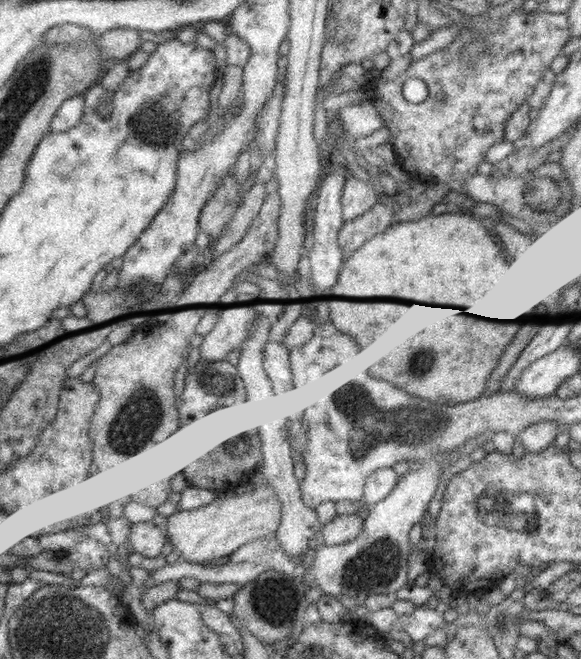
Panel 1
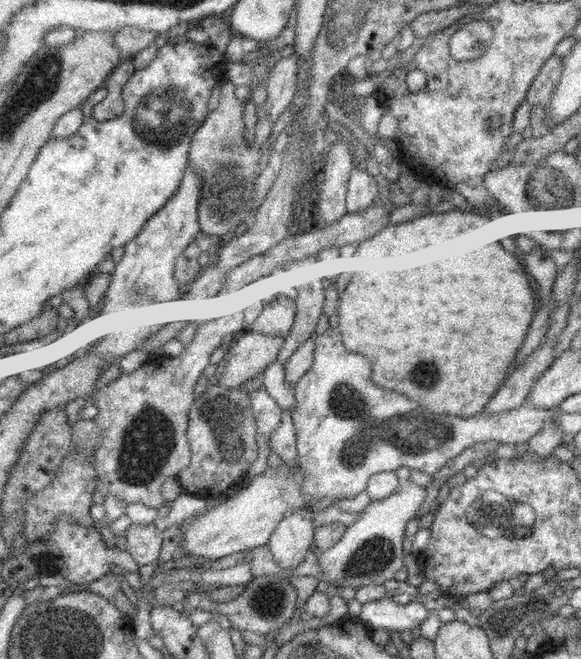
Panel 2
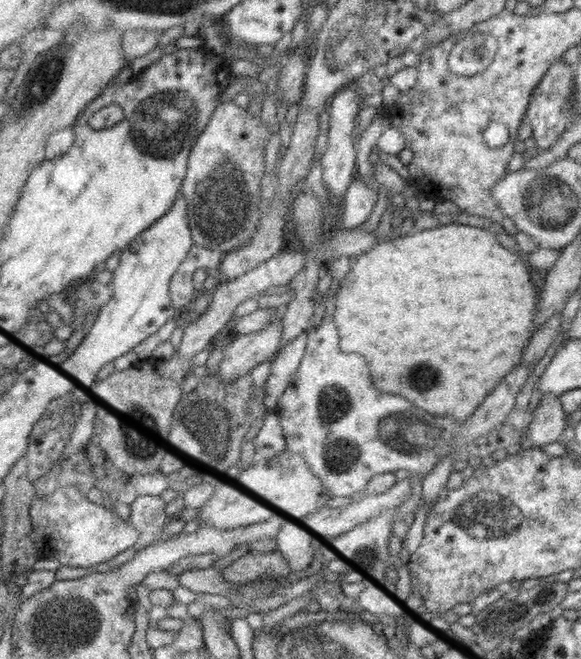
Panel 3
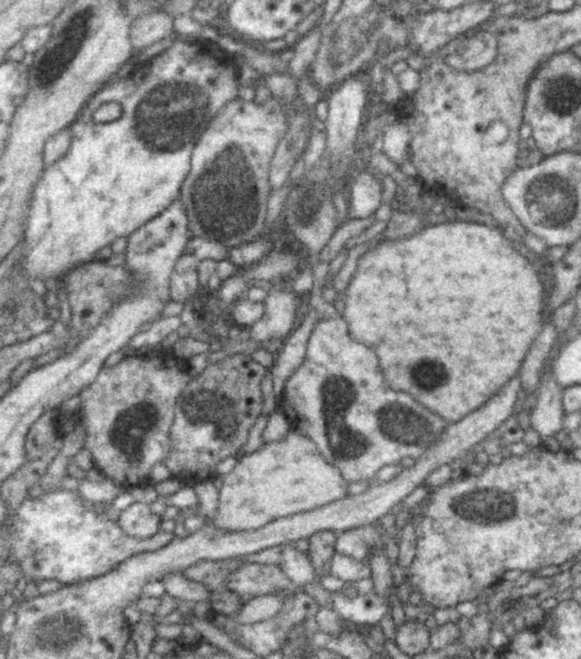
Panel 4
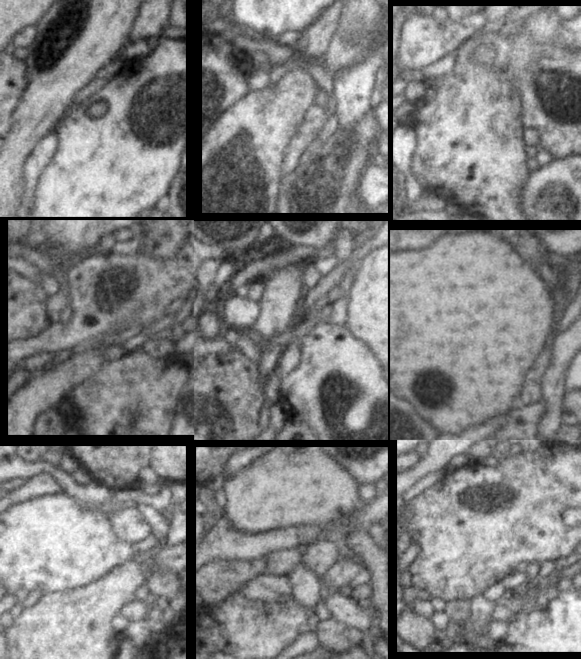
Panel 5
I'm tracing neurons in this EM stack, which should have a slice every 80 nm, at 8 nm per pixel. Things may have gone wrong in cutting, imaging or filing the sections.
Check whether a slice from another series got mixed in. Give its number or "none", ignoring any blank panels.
none

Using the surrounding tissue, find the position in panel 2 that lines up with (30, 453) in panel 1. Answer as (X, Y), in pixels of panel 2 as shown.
(41, 483)

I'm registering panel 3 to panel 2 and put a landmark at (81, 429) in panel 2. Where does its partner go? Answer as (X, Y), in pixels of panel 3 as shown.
(86, 410)

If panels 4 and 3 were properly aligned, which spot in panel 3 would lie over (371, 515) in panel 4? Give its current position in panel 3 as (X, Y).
(365, 523)

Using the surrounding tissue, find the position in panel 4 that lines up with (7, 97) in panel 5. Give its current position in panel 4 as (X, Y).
(15, 100)

